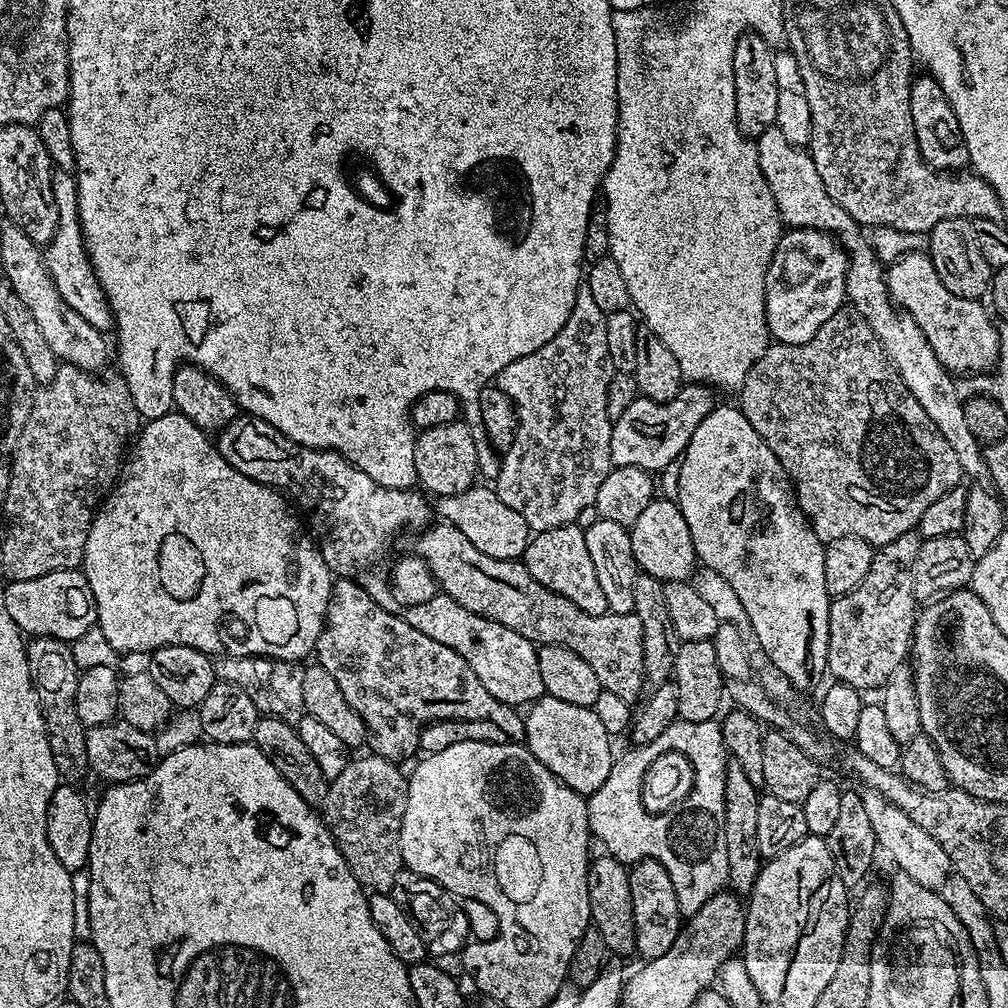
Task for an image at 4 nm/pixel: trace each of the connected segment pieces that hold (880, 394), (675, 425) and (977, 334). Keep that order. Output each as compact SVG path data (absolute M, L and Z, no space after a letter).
M845 306L834 314L830 314L830 318L826 318L826 322L822 322L818 334L814 334L814 338L810 338L810 342L801 344L769 343L762 358L758 358L758 362L754 362L750 374L746 374L746 382L739 388L738 396L740 396L740 401L738 401L740 411L750 422L750 426L754 426L754 430L758 430L762 442L766 442L766 446L770 446L770 450L774 450L774 454L782 462L788 479L792 481L796 505L800 507L808 524L814 530L814 534L823 545L834 542L834 538L846 538L847 536L866 538L866 542L870 542L873 546L894 542L894 538L913 531L919 525L922 514L926 514L926 509L936 499L942 498L942 494L946 494L951 488L957 487L961 483L960 463L953 448L950 447L950 442L946 442L946 438L942 438L942 430L938 430L938 426L934 426L934 422L930 422L926 410L922 410L922 406L918 406L918 398L914 398L914 394L910 394L906 382L902 382L898 370L890 363L888 355L884 353L882 342L876 337L874 330L870 330L870 322L866 322L866 318L862 318L862 314L858 314L858 310L851 306Z
M685 383L680 395L670 402L654 402L638 398L626 406L622 418L612 421L612 437L610 438L610 458L617 468L622 466L638 466L653 474L667 464L675 465L683 457L686 446L698 430L702 418L710 414L714 407L713 393L703 384Z
M917 250L899 256L893 264L887 265L886 279L893 304L918 322L941 366L959 374L984 372L997 363L999 327L993 313L987 307L984 309L980 300L967 300L958 294L950 294L950 290L942 286L938 270L934 270L934 262L927 251Z

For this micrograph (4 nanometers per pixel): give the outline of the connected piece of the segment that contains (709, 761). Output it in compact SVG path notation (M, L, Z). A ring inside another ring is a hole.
M677 719L676 723L668 727L658 738L654 738L654 742L649 744L641 744L639 747L629 747L629 752L624 752L615 757L615 764L610 770L610 776L606 778L606 782L602 783L597 792L587 797L588 801L588 830L593 837L596 836L605 844L607 855L610 855L619 860L625 866L637 864L640 860L656 860L666 870L666 874L670 874L670 882L674 882L674 894L678 898L678 906L681 913L685 917L693 916L698 910L702 910L702 906L710 899L715 892L721 891L725 887L728 879L728 863L726 862L726 830L724 829L724 795L726 794L726 766L730 759L729 753L726 751L723 742L723 730L721 725L716 720L707 720L706 722L686 722L685 720ZM667 752L680 752L689 760L690 766L693 767L693 786L688 796L677 802L673 808L670 808L662 813L650 813L644 808L644 775L647 774L648 767L662 754Z

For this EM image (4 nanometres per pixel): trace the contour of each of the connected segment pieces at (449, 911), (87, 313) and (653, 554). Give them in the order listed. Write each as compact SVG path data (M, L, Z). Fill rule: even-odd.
M402 870L398 878L394 878L390 895L394 898L394 902L398 902L398 906L402 906L402 910L406 910L418 934L422 934L422 942L428 948L429 957L440 958L436 956L448 956L456 951L459 953L465 947L469 939L465 905L451 892L447 892L438 881L426 878L417 872Z
M61 168L55 169L52 173L52 189L54 204L58 206L58 230L54 230L54 238L43 249L46 270L50 278L54 278L54 286L58 289L58 294L62 294L66 306L82 314L82 318L86 318L86 322L90 322L90 326L94 326L98 331L111 333L114 328L112 311L102 286L96 280L96 273L92 270L92 263L84 245L78 214L78 186L75 175Z
M654 498L638 516L638 521L630 526L631 549L637 567L662 581L688 580L696 570L696 551L690 538L689 526L682 516L677 501Z

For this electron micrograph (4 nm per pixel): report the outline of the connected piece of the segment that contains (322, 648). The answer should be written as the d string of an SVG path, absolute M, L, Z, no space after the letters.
M340 578L333 583L328 614L324 618L324 628L320 631L314 656L322 666L326 666L326 670L330 670L346 702L358 710L368 731L366 744L373 756L405 762L412 755L417 755L424 727L435 724L437 720L494 722L494 726L498 726L509 741L525 739L525 717L516 713L519 711L513 705L498 702L498 698L494 698L494 694L478 682L478 674L470 670L462 654L450 650L450 646L442 646L442 642L434 642L434 638L426 638L426 634L422 634L422 630L414 630L403 615L387 612L378 606L378 602L374 602L374 598L370 598L368 591L355 579Z

